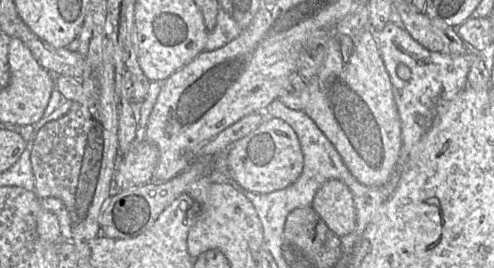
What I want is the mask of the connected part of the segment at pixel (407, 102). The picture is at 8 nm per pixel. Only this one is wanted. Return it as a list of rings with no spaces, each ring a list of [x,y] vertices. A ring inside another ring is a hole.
[[[389,21],[381,31],[373,29],[373,37],[389,74],[401,121],[402,145],[396,164],[396,172],[400,173],[414,146],[433,125],[441,109],[466,88],[470,62],[467,55],[447,55],[426,49],[405,28]],[[399,64],[405,64],[410,69],[408,80],[397,75]]]

